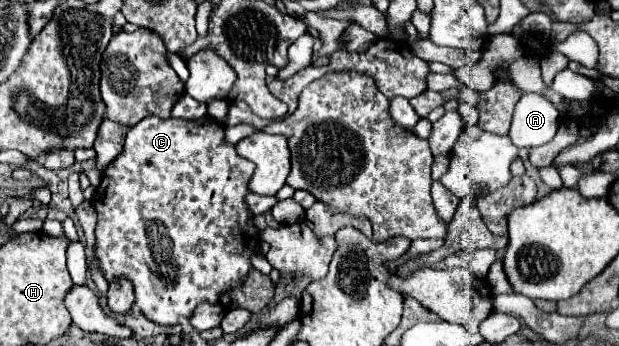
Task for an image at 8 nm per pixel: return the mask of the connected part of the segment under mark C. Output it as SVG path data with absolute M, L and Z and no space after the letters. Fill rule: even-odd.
M155 116L143 118L139 124L135 124L133 128L127 130L123 152L107 166L107 170L103 170L103 180L101 180L99 188L93 194L91 204L95 206L97 216L99 216L97 230L95 230L95 236L97 236L95 254L99 258L101 272L105 274L107 280L117 280L121 276L129 278L133 282L133 288L135 288L137 308L149 320L153 320L157 324L177 324L179 316L189 318L191 312L199 304L203 304L203 302L217 304L219 296L223 292L231 290L231 288L241 286L243 280L245 280L245 276L247 276L247 272L253 268L251 266L251 256L257 254L257 248L259 248L259 230L253 226L253 216L247 210L247 204L245 204L243 198L249 192L247 184L249 184L251 174L255 172L255 164L249 162L249 160L245 160L245 158L241 158L235 152L235 146L227 144L223 138L225 138L225 126L219 124L219 122L215 122L215 120L211 120L211 118L207 118L207 116L201 118L201 120L181 120L181 118L161 120L161 118L155 118Z

